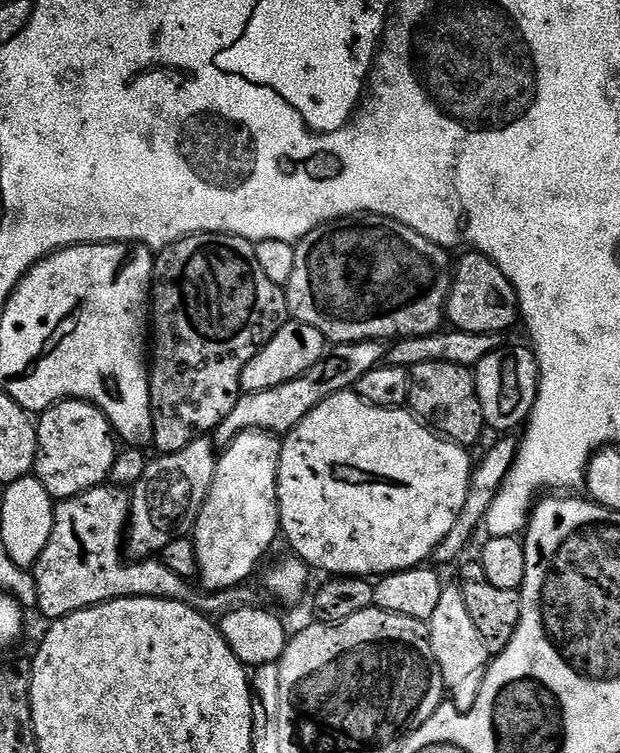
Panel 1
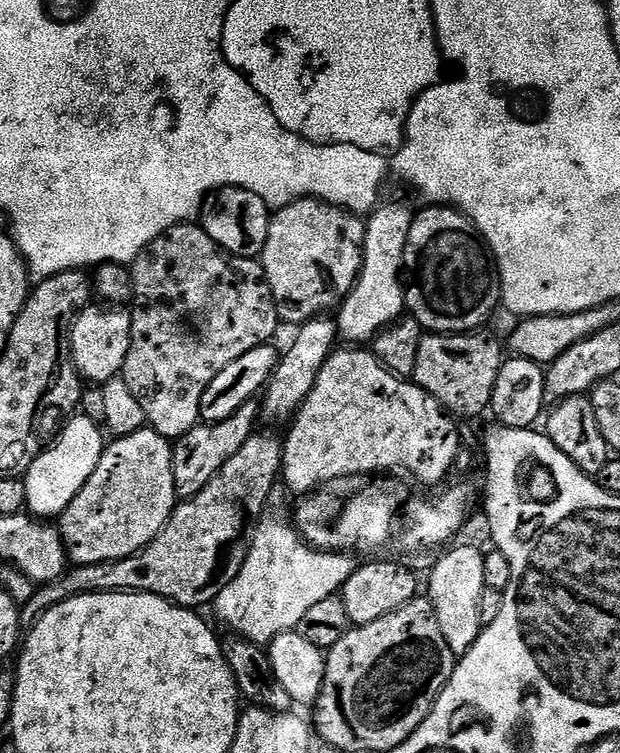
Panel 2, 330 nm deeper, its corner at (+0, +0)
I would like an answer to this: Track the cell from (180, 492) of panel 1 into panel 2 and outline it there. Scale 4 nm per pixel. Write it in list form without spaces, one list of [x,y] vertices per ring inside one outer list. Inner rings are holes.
[[[252,402],[242,405],[233,416],[217,424],[201,422],[194,430],[190,430],[175,441],[172,450],[172,465],[177,497],[187,498],[198,494],[198,490],[202,490],[202,486],[206,486],[206,482],[210,482],[210,478],[214,478],[214,474],[222,470],[224,463],[234,458],[234,454],[238,454],[242,442],[246,442],[254,435],[252,419],[258,416],[257,405],[256,408],[254,405],[255,403]]]

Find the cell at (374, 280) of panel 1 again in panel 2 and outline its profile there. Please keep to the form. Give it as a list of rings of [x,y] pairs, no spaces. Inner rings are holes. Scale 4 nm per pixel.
[[[311,198],[295,200],[269,219],[262,263],[276,315],[283,323],[299,326],[339,309],[360,273],[365,227],[359,215]]]

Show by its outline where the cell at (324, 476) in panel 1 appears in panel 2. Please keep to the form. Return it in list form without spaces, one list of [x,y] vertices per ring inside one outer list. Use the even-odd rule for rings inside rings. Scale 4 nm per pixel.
[[[344,346],[333,351],[318,374],[318,382],[314,382],[314,390],[310,390],[290,427],[288,437],[285,435],[282,440],[282,480],[289,493],[307,494],[323,489],[331,480],[340,480],[343,476],[368,478],[371,472],[384,472],[387,468],[405,468],[424,484],[443,485],[449,479],[448,471],[456,455],[462,452],[457,421],[445,412],[444,407],[411,379],[396,376],[384,368],[372,351],[360,346]]]

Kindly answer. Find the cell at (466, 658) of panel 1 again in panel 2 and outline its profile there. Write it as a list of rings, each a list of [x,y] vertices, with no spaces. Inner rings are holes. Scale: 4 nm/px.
[[[453,546],[448,553],[441,555],[437,559],[436,564],[430,571],[428,580],[427,599],[432,601],[434,606],[434,614],[438,618],[438,626],[442,626],[442,638],[446,638],[446,646],[450,646],[450,650],[457,658],[465,656],[474,646],[474,642],[479,638],[482,629],[485,627],[480,617],[480,603],[484,597],[484,575],[482,574],[482,566],[484,565],[484,555],[470,546]]]

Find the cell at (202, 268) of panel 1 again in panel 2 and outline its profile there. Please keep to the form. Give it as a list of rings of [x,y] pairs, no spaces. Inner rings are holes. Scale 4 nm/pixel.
[[[199,223],[176,224],[170,230],[163,232],[157,240],[150,242],[150,246],[142,249],[138,259],[132,261],[130,265],[130,296],[132,337],[130,338],[130,354],[126,354],[122,379],[130,388],[130,393],[134,394],[134,398],[142,406],[147,427],[153,428],[168,441],[175,442],[201,423],[200,407],[202,406],[202,394],[206,394],[206,386],[210,386],[210,382],[214,382],[214,378],[218,378],[218,374],[222,374],[222,370],[226,370],[226,366],[230,366],[230,362],[242,358],[242,354],[246,354],[246,350],[254,350],[259,344],[267,344],[273,339],[271,336],[276,332],[278,317],[270,294],[270,286],[264,277],[264,266],[259,259],[247,260],[241,256],[225,254],[216,245],[214,238],[210,238],[210,234],[204,232]]]

